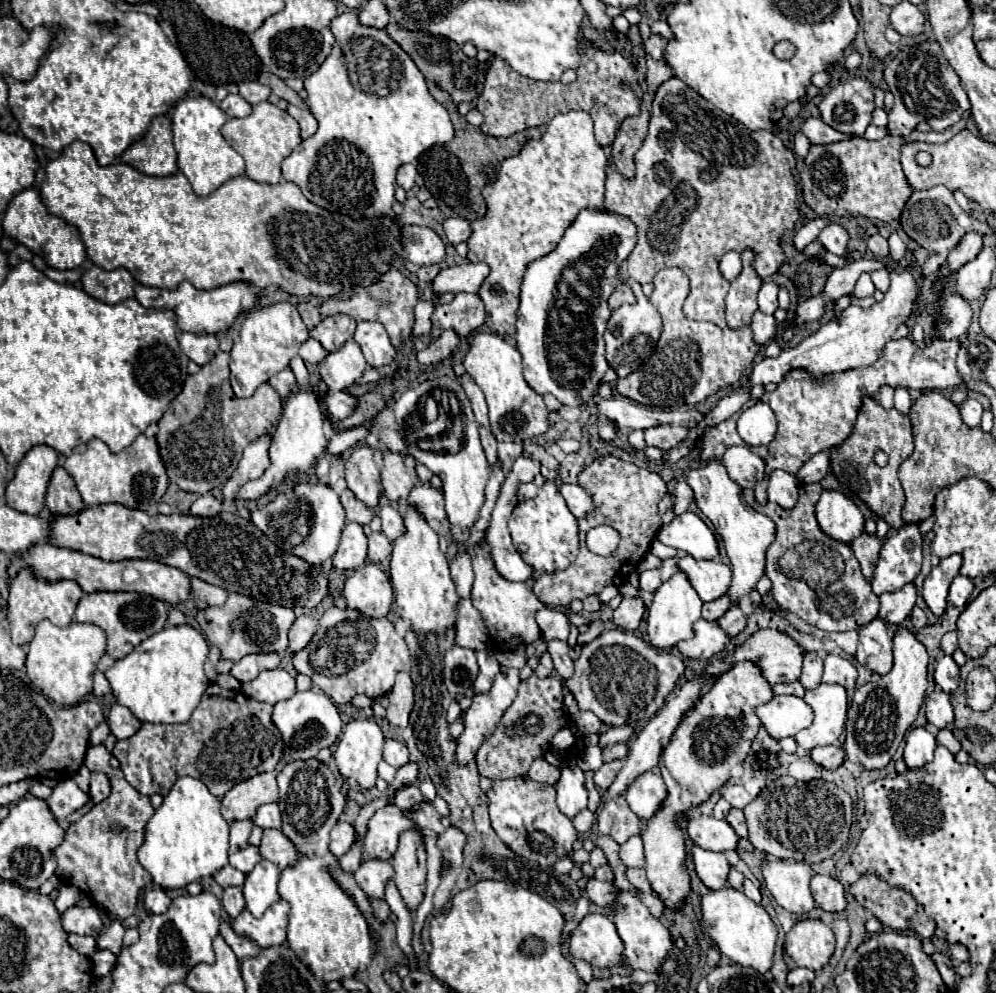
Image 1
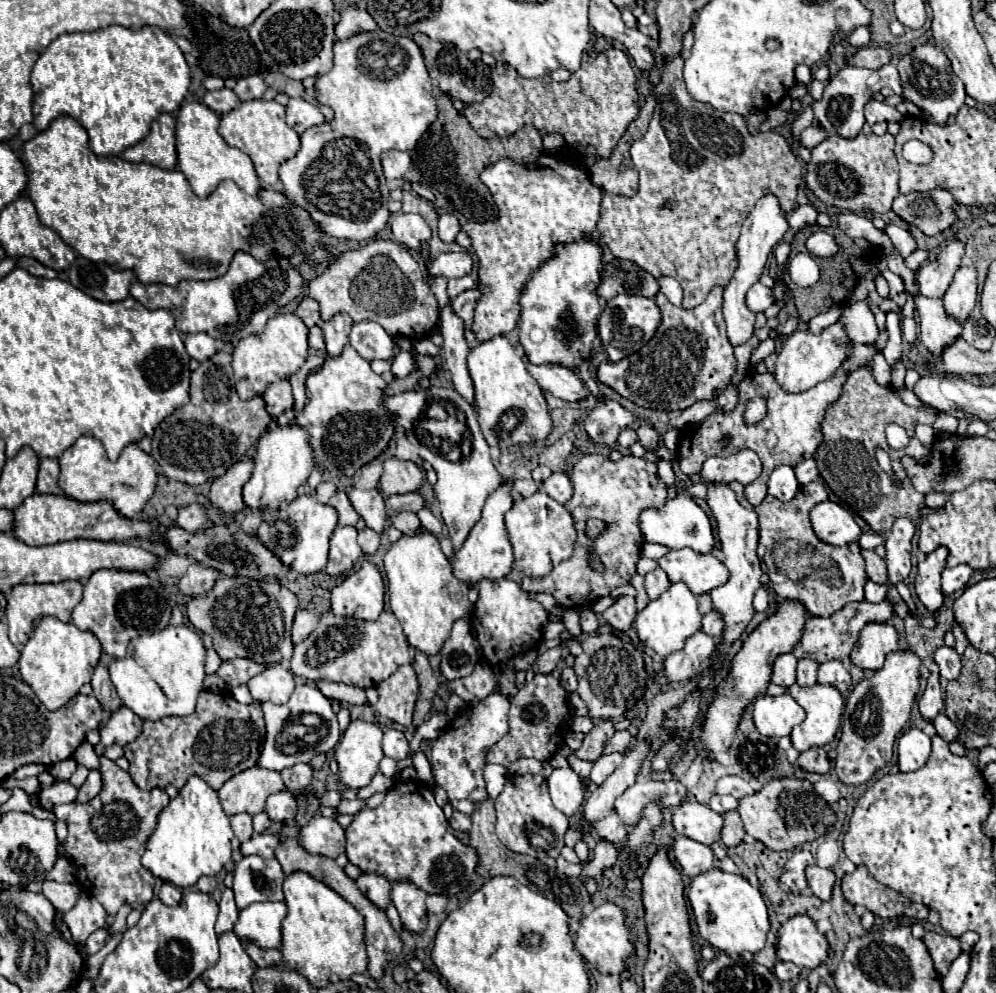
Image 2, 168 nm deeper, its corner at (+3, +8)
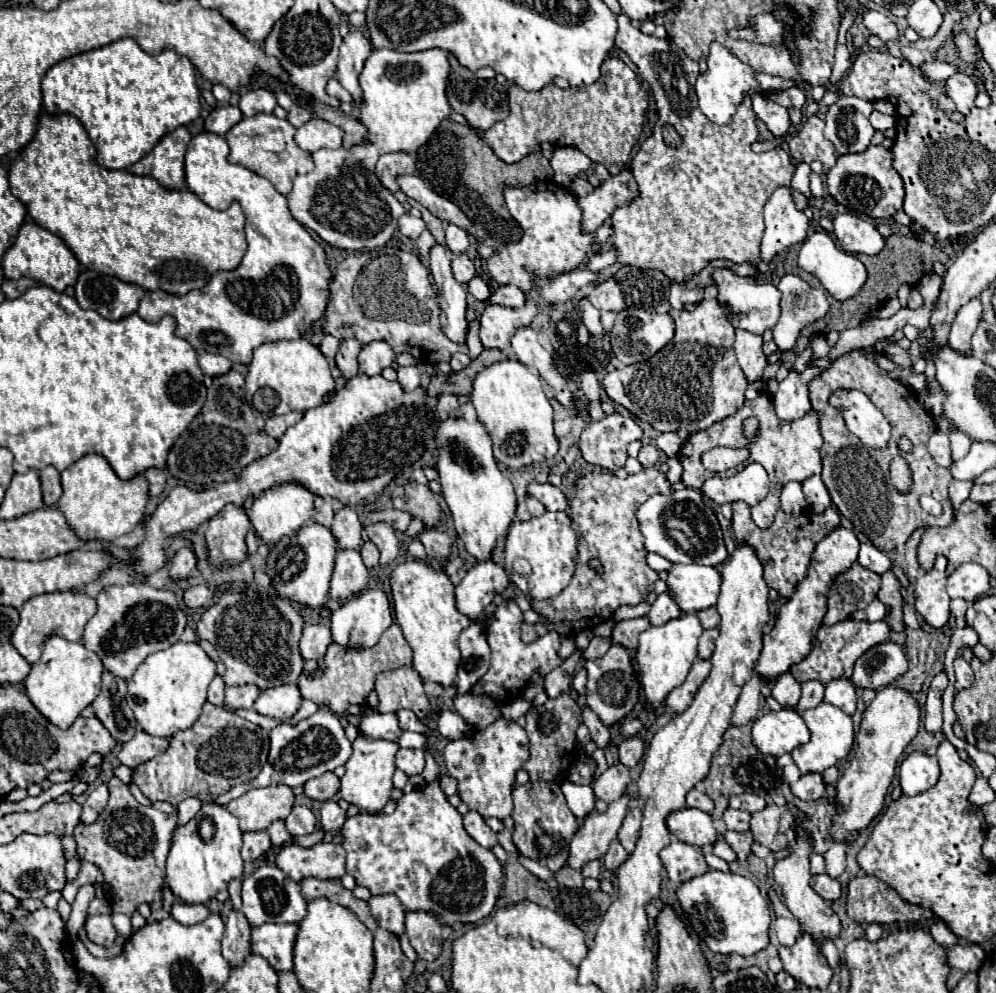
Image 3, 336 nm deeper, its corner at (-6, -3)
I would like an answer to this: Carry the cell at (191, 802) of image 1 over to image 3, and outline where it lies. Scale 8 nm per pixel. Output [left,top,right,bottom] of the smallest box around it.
[165,802,243,904]

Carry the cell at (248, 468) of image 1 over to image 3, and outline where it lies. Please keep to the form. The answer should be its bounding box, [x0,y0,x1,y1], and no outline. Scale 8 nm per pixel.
[205,504,249,568]

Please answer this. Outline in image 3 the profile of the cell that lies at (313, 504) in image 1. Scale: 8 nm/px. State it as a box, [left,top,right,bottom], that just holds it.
[267,522,337,608]

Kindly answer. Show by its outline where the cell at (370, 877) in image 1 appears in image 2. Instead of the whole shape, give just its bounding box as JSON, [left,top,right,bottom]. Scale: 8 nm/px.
[358,873,392,909]

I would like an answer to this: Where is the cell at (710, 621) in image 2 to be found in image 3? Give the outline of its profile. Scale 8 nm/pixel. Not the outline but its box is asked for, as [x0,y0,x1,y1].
[699,630,717,660]

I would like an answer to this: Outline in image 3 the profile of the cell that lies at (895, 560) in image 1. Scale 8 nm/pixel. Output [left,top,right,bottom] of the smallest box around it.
[851,600,885,622]

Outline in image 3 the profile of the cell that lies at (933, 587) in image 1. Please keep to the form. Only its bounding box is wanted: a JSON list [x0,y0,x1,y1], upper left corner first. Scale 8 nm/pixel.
[915,556,949,628]

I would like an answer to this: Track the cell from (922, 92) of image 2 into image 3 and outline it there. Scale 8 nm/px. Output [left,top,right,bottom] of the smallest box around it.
[945,74,979,114]

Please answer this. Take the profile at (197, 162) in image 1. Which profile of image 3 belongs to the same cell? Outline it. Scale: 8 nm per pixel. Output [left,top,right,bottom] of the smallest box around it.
[137,132,333,364]

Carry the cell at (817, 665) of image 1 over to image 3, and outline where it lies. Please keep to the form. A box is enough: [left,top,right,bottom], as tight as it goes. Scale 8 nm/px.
[797,680,825,712]

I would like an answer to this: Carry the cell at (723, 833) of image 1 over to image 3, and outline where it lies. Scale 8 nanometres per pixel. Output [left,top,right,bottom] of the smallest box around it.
[665,808,719,846]

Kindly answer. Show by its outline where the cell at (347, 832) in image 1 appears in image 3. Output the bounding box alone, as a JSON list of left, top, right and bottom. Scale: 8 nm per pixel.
[275,842,345,882]

